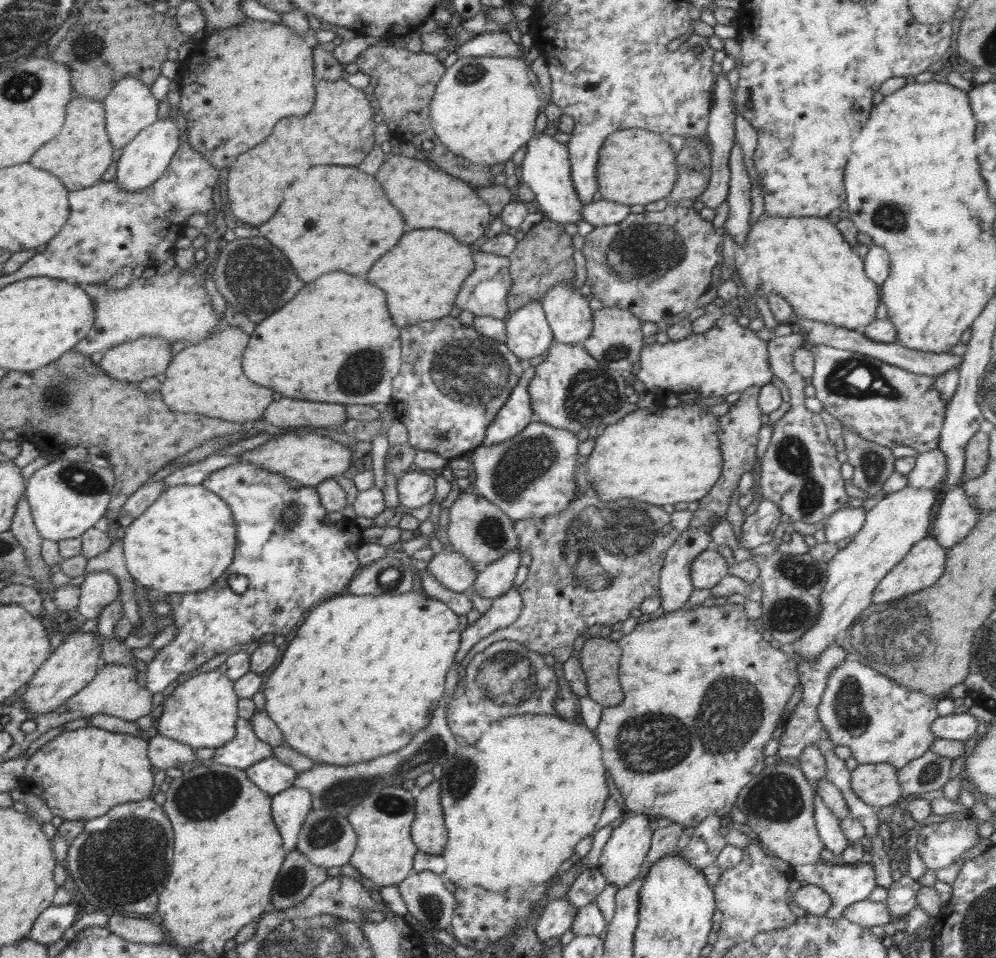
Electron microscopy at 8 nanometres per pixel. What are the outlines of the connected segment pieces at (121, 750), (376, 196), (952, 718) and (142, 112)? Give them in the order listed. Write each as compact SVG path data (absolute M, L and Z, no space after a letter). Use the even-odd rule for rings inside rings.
M88 725L64 730L27 757L19 788L48 802L54 816L65 820L92 820L112 806L152 796L155 769L148 759L149 740L140 735L113 733Z
M316 166L310 168L308 178L294 181L284 190L284 202L278 208L278 212L260 226L260 236L268 238L276 248L280 248L292 266L296 268L298 276L304 282L316 280L318 276L334 270L350 272L350 274L366 274L372 264L394 244L398 244L398 238L404 234L404 218L402 214L386 200L380 184L374 176L360 172L358 168L348 166Z
M964 710L939 716L932 722L932 732L938 738L967 741L978 732L978 719Z
M126 75L117 80L104 100L106 129L113 148L126 147L144 128L158 119L158 100L152 95L150 86L144 85L138 77Z

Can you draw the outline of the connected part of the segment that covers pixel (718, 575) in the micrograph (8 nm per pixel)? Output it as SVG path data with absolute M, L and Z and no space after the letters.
M706 549L692 562L690 572L694 588L712 588L729 574L727 558L715 549Z

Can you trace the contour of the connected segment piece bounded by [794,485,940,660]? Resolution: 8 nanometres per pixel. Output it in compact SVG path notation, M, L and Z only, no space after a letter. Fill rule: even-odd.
M906 485L898 491L891 491L886 494L870 511L866 513L866 522L860 528L860 532L853 536L849 541L842 544L842 547L834 558L827 563L828 578L826 578L826 586L820 594L821 612L818 623L811 627L811 630L805 632L796 643L794 643L795 656L802 656L811 660L815 656L819 656L830 644L843 639L847 629L860 613L872 604L872 592L878 586L878 582L892 570L898 562L904 560L904 556L914 544L926 538L930 533L932 526L932 512L934 506L939 502L940 492L934 488L914 488Z

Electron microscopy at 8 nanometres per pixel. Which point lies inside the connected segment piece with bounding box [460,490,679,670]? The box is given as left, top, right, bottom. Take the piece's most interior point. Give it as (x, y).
(594, 562)

